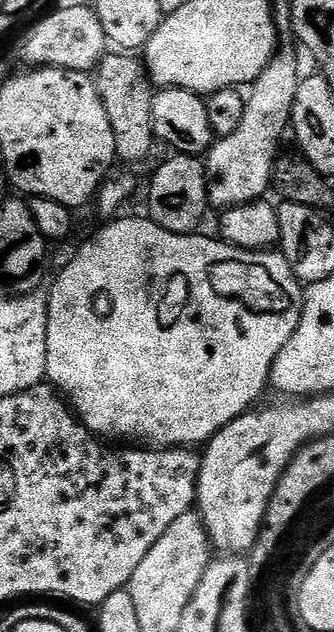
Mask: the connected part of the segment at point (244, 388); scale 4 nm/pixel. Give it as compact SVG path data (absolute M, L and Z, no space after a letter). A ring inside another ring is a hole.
M122 217L106 225L91 241L78 249L78 254L63 267L48 292L48 327L46 328L46 376L49 384L68 402L79 421L91 433L102 439L115 437L118 443L137 443L155 450L198 447L232 423L243 413L249 413L259 404L258 396L270 385L272 363L284 351L284 343L292 339L300 323L304 289L294 277L292 267L281 251L238 249L221 239L173 233L157 223L142 217Z

